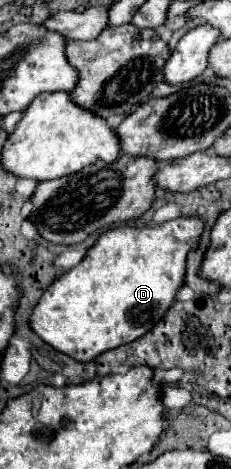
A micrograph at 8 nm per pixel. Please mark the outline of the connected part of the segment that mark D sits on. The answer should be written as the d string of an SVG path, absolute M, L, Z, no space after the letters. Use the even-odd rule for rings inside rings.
M180 216L164 224L146 224L140 228L118 226L104 232L88 250L86 258L62 274L56 284L46 290L46 296L42 296L34 308L34 314L30 316L32 330L52 348L68 354L78 362L88 362L106 350L134 342L136 338L150 332L168 312L168 308L174 306L176 292L184 286L186 258L190 252L198 250L202 232L204 220L194 216Z

